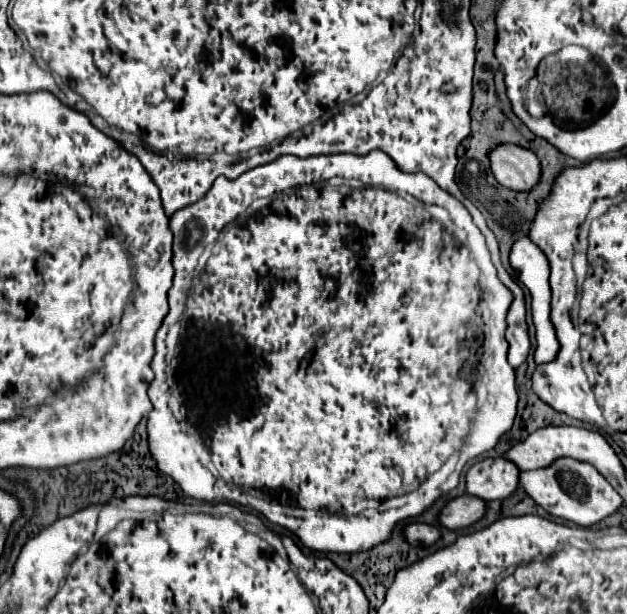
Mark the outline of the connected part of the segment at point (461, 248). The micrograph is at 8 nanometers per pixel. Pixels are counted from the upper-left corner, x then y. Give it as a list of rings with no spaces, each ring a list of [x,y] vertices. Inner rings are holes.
[[[371,151],[371,153],[367,153],[367,155],[345,155],[345,153],[339,153],[339,155],[321,155],[321,157],[307,157],[307,159],[299,159],[299,157],[293,157],[293,155],[285,155],[285,157],[279,157],[279,159],[277,159],[277,161],[271,161],[271,163],[267,163],[267,165],[261,165],[261,167],[257,167],[257,169],[251,169],[251,171],[247,171],[247,173],[243,173],[243,175],[241,175],[241,177],[237,177],[237,179],[235,179],[235,181],[229,181],[229,179],[225,179],[225,177],[217,177],[217,179],[215,179],[215,183],[213,183],[213,187],[211,187],[211,189],[209,189],[209,191],[207,191],[207,193],[205,193],[205,195],[203,195],[203,197],[201,197],[201,199],[199,199],[199,201],[197,201],[197,203],[193,203],[193,205],[187,205],[187,207],[185,207],[185,209],[181,209],[181,211],[177,211],[177,213],[175,213],[175,215],[173,215],[173,217],[171,217],[171,219],[169,219],[169,229],[171,229],[171,231],[173,231],[173,267],[175,267],[175,277],[173,277],[173,285],[171,285],[171,289],[169,289],[169,313],[167,313],[167,315],[165,315],[165,319],[163,319],[163,325],[161,325],[161,327],[159,327],[159,331],[157,331],[157,335],[155,335],[155,354],[154,354],[154,356],[153,356],[153,359],[152,359],[152,361],[151,361],[151,368],[152,368],[152,370],[153,370],[153,371],[155,371],[155,379],[153,379],[153,381],[151,381],[151,385],[149,385],[149,399],[151,399],[151,403],[153,403],[153,411],[151,411],[151,413],[149,413],[149,415],[147,415],[147,433],[149,433],[149,437],[147,437],[147,439],[149,439],[149,451],[151,451],[151,457],[153,457],[153,459],[155,459],[155,463],[157,463],[157,469],[159,469],[159,471],[161,471],[161,473],[165,473],[165,475],[169,475],[169,477],[171,477],[171,479],[173,479],[173,481],[175,481],[175,483],[177,483],[177,485],[179,485],[179,487],[181,487],[181,491],[183,491],[183,495],[185,495],[185,497],[193,497],[193,499],[203,499],[203,501],[206,501],[206,502],[212,502],[212,501],[215,501],[215,499],[221,499],[221,501],[229,501],[229,503],[235,503],[235,505],[249,505],[249,507],[251,507],[251,509],[255,509],[255,511],[257,511],[257,513],[261,513],[261,515],[265,515],[265,517],[267,517],[267,519],[269,519],[269,521],[271,521],[271,523],[275,523],[275,525],[279,525],[279,527],[285,527],[285,529],[287,529],[287,531],[291,531],[291,533],[293,533],[293,535],[297,535],[297,537],[299,537],[299,539],[301,539],[301,543],[303,543],[303,545],[305,545],[305,547],[309,547],[309,549],[313,549],[313,551],[325,551],[325,553],[327,553],[327,551],[333,551],[333,553],[361,553],[361,551],[369,551],[369,549],[373,549],[373,547],[377,547],[377,545],[379,545],[379,543],[385,543],[385,541],[389,541],[389,539],[391,539],[391,533],[393,533],[393,529],[395,529],[395,525],[397,525],[397,523],[399,523],[399,521],[403,521],[403,513],[405,513],[405,517],[417,517],[417,515],[421,515],[421,513],[422,513],[422,512],[423,512],[423,511],[424,511],[424,510],[426,510],[426,509],[427,509],[427,508],[429,508],[429,507],[430,507],[430,506],[432,506],[432,504],[433,504],[433,503],[434,503],[434,502],[435,502],[435,501],[436,501],[436,500],[437,500],[437,499],[438,499],[438,498],[439,498],[439,497],[440,497],[440,496],[441,496],[441,495],[442,495],[442,494],[444,494],[444,493],[447,493],[447,492],[449,492],[449,491],[450,491],[450,490],[452,490],[452,489],[454,489],[454,488],[455,488],[455,487],[456,487],[456,486],[457,486],[457,485],[458,485],[458,483],[459,483],[459,478],[460,478],[460,475],[461,475],[461,472],[462,472],[462,470],[463,470],[463,468],[464,468],[464,466],[465,466],[465,465],[466,465],[466,463],[467,463],[467,462],[468,462],[468,461],[469,461],[469,460],[471,460],[471,459],[473,459],[473,457],[477,457],[477,455],[481,455],[481,453],[485,453],[485,451],[489,451],[489,449],[493,449],[493,447],[495,447],[495,445],[497,445],[497,441],[499,441],[499,437],[501,437],[501,435],[503,435],[503,433],[507,433],[507,431],[509,431],[509,429],[511,429],[511,425],[513,425],[513,421],[515,421],[515,415],[517,415],[517,389],[515,389],[515,369],[513,369],[513,367],[511,367],[511,365],[509,365],[509,363],[508,363],[508,361],[507,361],[507,352],[508,352],[508,347],[509,347],[509,345],[508,345],[508,342],[507,342],[507,341],[506,341],[506,339],[505,339],[505,330],[506,330],[506,327],[507,327],[507,323],[506,323],[506,315],[507,315],[507,312],[508,312],[508,310],[509,310],[509,307],[510,307],[510,305],[511,305],[511,303],[512,303],[512,301],[513,301],[513,295],[512,295],[512,293],[511,293],[511,291],[510,291],[510,290],[509,290],[509,289],[508,289],[508,288],[507,288],[507,287],[505,287],[505,286],[504,286],[504,285],[503,285],[503,283],[501,283],[501,282],[500,282],[500,280],[499,280],[499,279],[498,279],[498,276],[497,276],[497,269],[495,269],[495,267],[494,267],[494,265],[493,265],[493,263],[491,263],[491,257],[489,257],[489,249],[487,249],[487,243],[485,243],[485,237],[483,237],[483,233],[481,233],[481,231],[479,231],[479,229],[477,229],[477,225],[473,225],[473,221],[471,221],[471,215],[469,215],[469,211],[467,211],[467,209],[465,209],[465,207],[463,207],[463,203],[461,203],[461,201],[457,201],[457,199],[455,199],[455,197],[453,197],[453,195],[451,195],[451,193],[447,193],[447,191],[445,191],[445,189],[441,189],[441,187],[439,187],[439,185],[437,185],[437,183],[435,183],[435,181],[433,181],[433,179],[431,179],[431,177],[427,177],[427,175],[425,175],[425,173],[403,173],[403,171],[401,171],[401,169],[399,169],[399,167],[397,167],[397,165],[395,165],[395,161],[393,161],[393,159],[391,159],[391,157],[387,157],[387,155],[385,155],[385,153],[383,153],[383,151]],[[349,179],[357,179],[357,181],[361,181],[361,185],[363,185],[363,187],[351,187],[351,185],[347,185],[347,181],[349,181]],[[413,199],[415,199],[415,200],[416,200],[416,201],[425,201],[425,203],[431,203],[431,204],[429,204],[429,205],[430,205],[430,206],[431,206],[431,210],[432,210],[432,217],[431,217],[431,213],[429,213],[429,211],[425,211],[425,209],[423,209],[423,207],[421,207],[421,205],[413,205],[413,203],[409,203],[409,202],[410,202],[410,200],[413,200]],[[223,227],[227,227],[227,233],[225,233],[225,235],[223,235],[223,239],[219,239],[219,241],[217,241],[217,243],[215,243],[215,245],[213,245],[213,249],[211,249],[211,257],[209,257],[209,261],[207,261],[207,265],[205,265],[205,271],[203,271],[203,273],[201,273],[201,275],[199,275],[199,277],[197,277],[197,279],[193,279],[193,271],[195,271],[195,265],[197,265],[197,257],[199,257],[199,253],[201,253],[201,251],[203,251],[203,247],[205,247],[205,245],[207,245],[207,243],[213,243],[213,241],[215,241],[215,239],[217,239],[217,235],[219,235],[219,231],[221,231],[221,229],[223,229]],[[177,319],[179,319],[179,327],[181,327],[181,329],[179,329],[179,339],[177,339],[177,353],[175,353],[175,357],[173,357],[173,361],[169,361],[169,371],[167,371],[167,381],[169,381],[169,387],[167,387],[167,382],[166,382],[166,367],[167,367],[167,363],[166,363],[166,359],[165,359],[165,357],[166,357],[166,354],[167,354],[167,346],[166,346],[166,337],[167,337],[167,331],[169,331],[169,327],[171,327],[171,325],[173,325],[173,323],[175,323],[175,321],[177,321]],[[169,389],[171,389],[171,391],[173,391],[173,395],[175,395],[175,397],[177,397],[177,401],[179,401],[179,405],[181,405],[181,407],[183,407],[183,411],[185,411],[185,417],[183,417],[183,419],[185,419],[185,421],[179,421],[179,423],[181,423],[181,425],[183,425],[183,431],[179,431],[179,423],[177,423],[177,419],[175,419],[175,417],[173,417],[173,413],[171,413],[171,409],[169,409],[169,405],[167,405],[167,401],[169,401]],[[405,489],[409,489],[409,493],[407,493],[407,494],[404,494],[404,495],[402,495],[402,496],[399,496],[399,495],[401,495],[401,493],[399,493],[399,491],[405,491]],[[369,509],[375,509],[375,511],[373,511],[373,513],[375,513],[375,515],[359,515],[359,513],[363,513],[363,511],[369,511]]]

